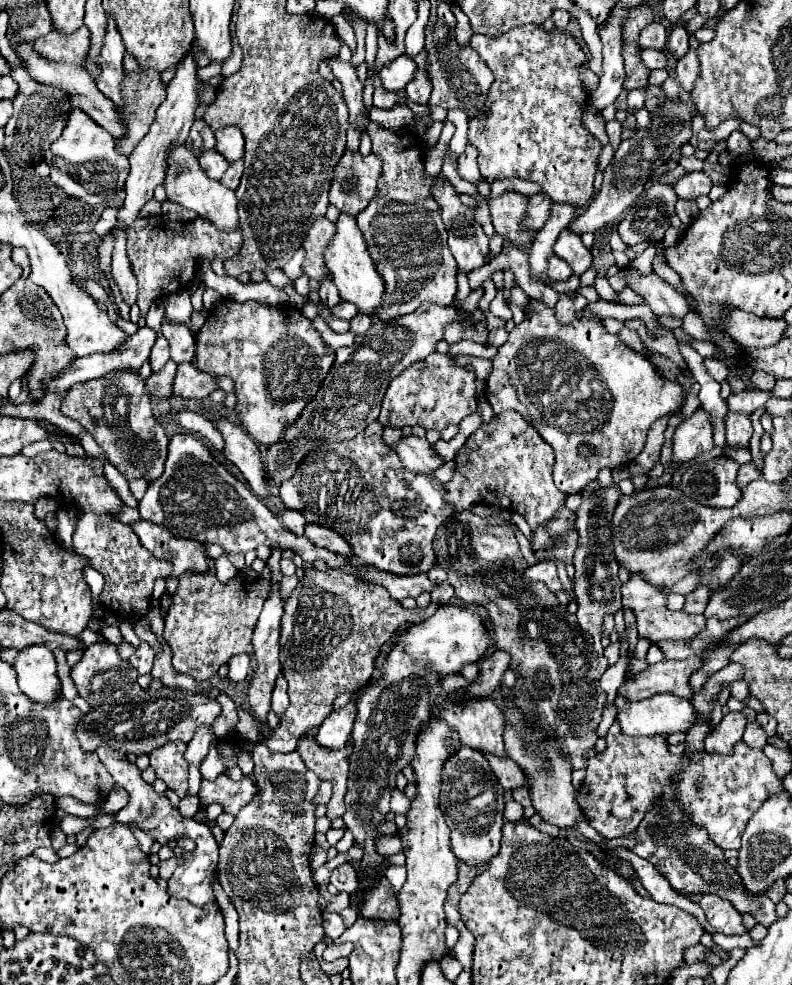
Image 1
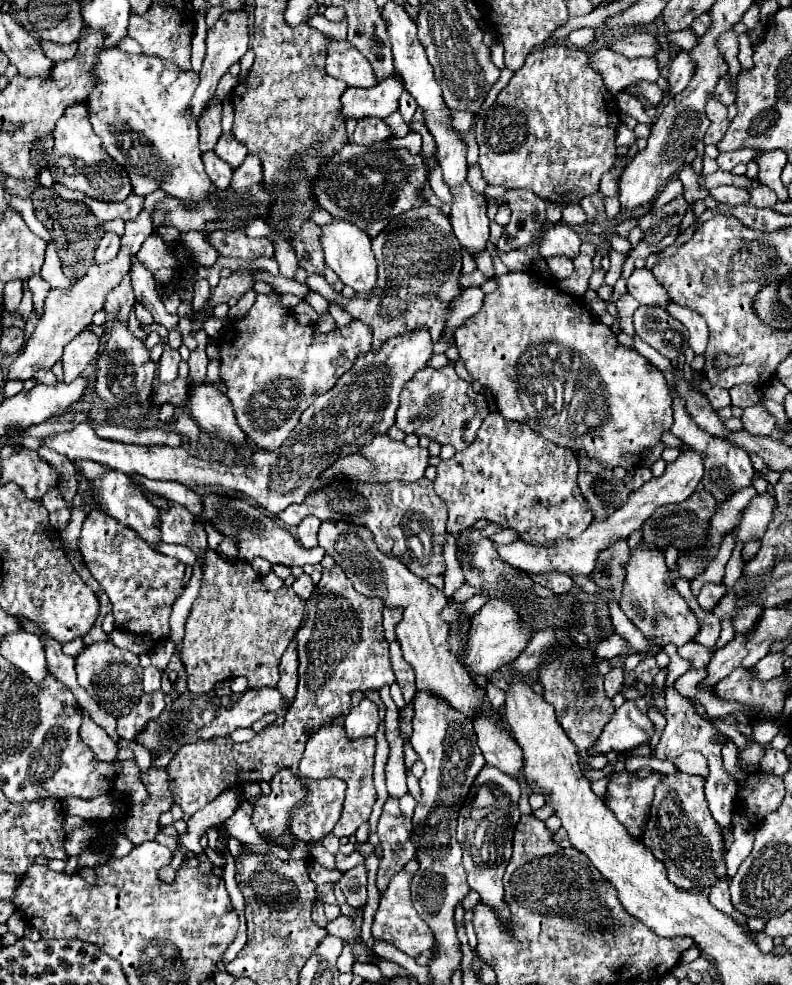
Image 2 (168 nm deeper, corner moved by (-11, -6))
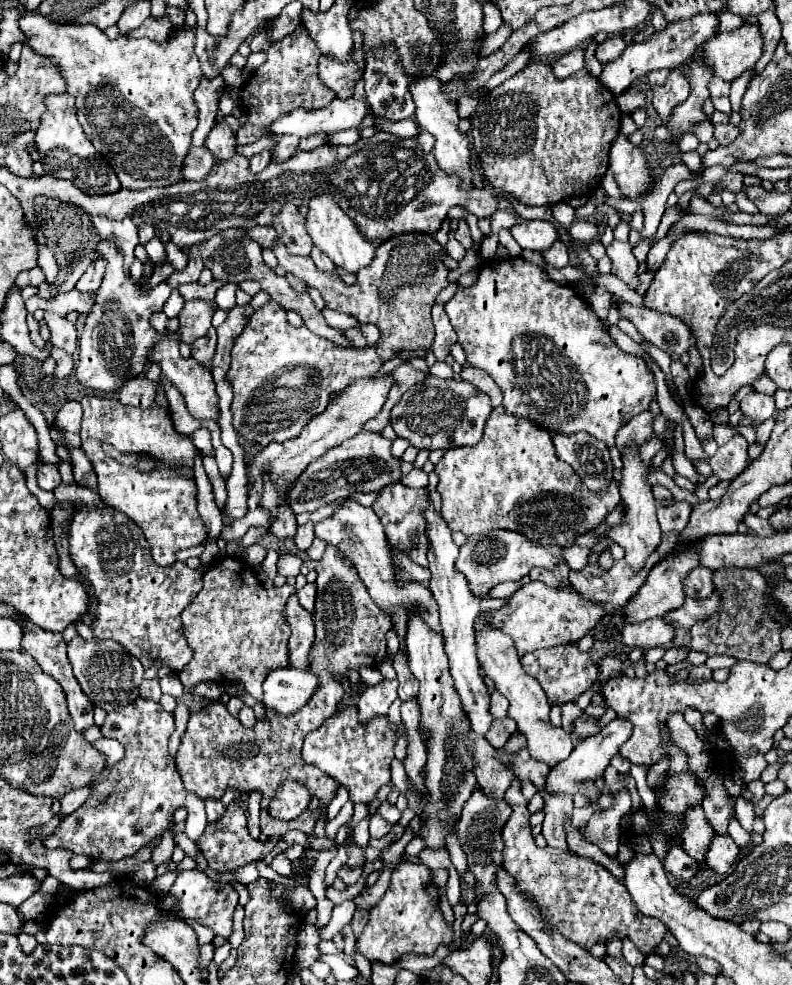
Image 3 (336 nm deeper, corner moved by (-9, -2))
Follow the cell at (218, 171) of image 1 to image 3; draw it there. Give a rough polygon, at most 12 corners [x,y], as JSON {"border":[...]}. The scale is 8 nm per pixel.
{"border":[[204,146],[190,148],[182,180],[202,180],[216,158]]}

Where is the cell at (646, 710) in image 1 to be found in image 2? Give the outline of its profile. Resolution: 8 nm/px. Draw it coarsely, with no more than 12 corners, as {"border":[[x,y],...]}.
{"border":[[626,700],[604,726],[590,754],[634,750],[654,724]]}

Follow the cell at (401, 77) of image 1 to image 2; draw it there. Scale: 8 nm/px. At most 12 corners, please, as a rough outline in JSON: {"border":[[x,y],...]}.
{"border":[[400,74],[374,88],[346,88],[344,118],[380,116],[398,110],[404,92]]}

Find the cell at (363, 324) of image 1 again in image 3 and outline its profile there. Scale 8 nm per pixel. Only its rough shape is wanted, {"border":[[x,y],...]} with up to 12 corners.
{"border":[[270,300],[232,348],[234,428],[298,438],[380,368]]}

